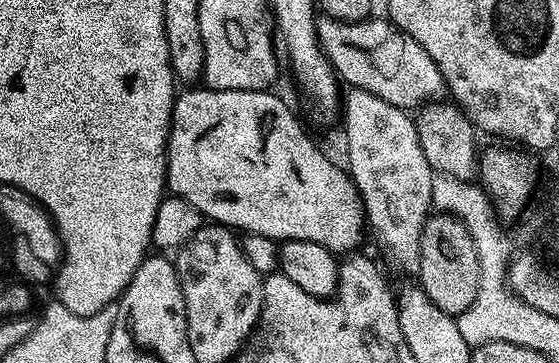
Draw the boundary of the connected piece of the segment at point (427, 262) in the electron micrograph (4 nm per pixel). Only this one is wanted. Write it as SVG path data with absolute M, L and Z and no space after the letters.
M435 212L427 219L420 239L420 267L416 281L440 311L457 315L472 307L476 287L480 287L480 259L472 235L468 235L464 223L451 213Z

